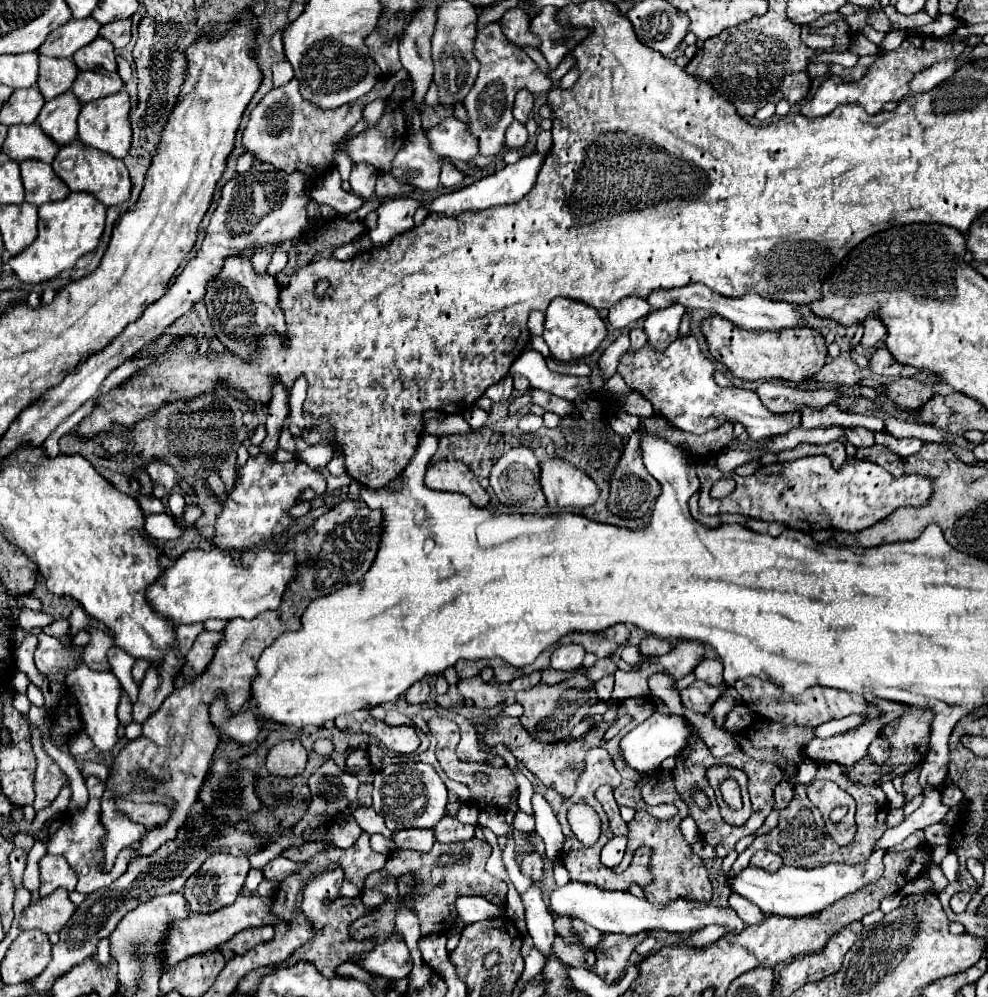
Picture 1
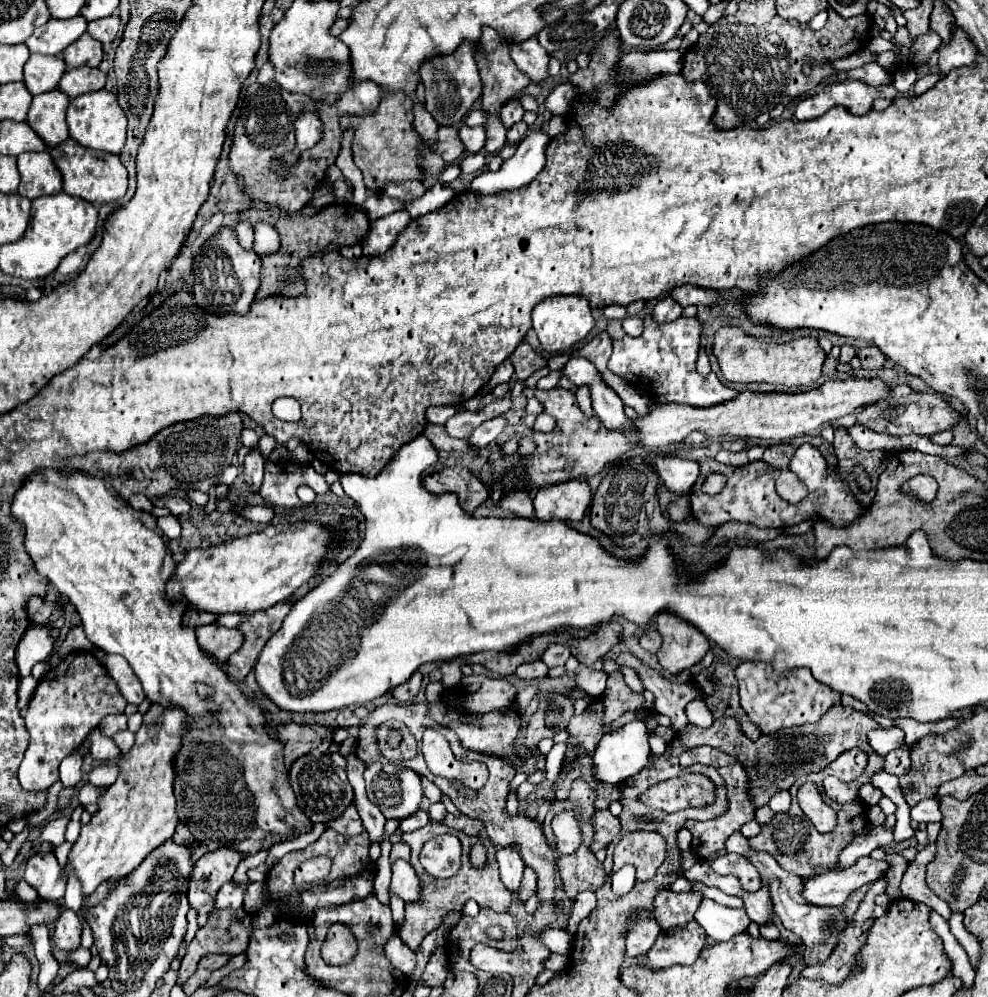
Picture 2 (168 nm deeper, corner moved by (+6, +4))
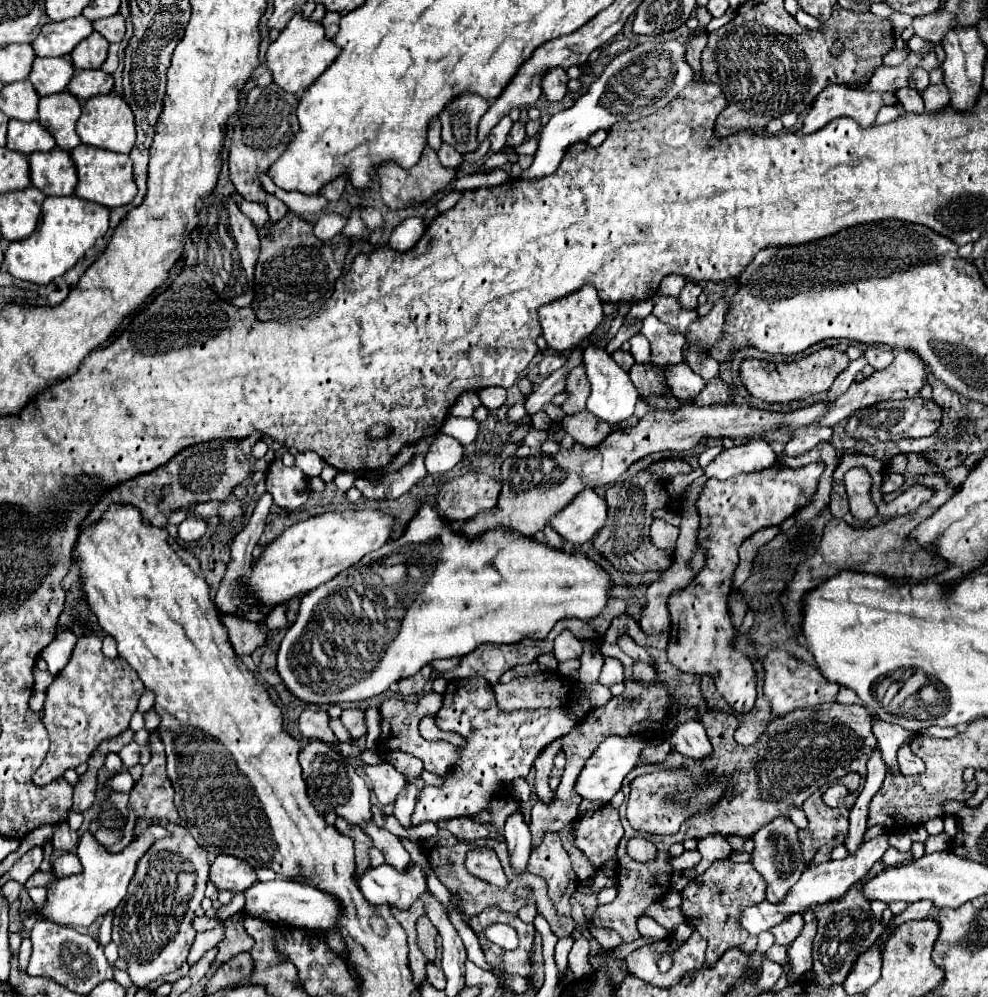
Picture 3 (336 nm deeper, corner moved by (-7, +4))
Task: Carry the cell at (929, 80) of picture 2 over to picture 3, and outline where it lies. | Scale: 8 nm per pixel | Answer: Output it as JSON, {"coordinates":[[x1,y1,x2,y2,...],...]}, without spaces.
{"coordinates":[[943,83,941,85,929,85,923,93,923,101,925,101,927,113,937,113,949,105,949,91]]}

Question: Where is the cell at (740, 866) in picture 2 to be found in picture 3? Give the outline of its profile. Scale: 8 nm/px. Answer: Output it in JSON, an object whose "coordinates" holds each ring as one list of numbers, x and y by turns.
{"coordinates":[[719,859,703,875,685,885,681,899,685,921,709,943,705,953,705,967,713,967,727,949,741,947,747,941,749,933,743,931,739,919,745,907,765,901,765,879,755,871,751,863,733,863,731,859]]}

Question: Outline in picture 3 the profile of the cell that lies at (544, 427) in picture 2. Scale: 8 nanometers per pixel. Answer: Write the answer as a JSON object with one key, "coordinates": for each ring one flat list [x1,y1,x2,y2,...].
{"coordinates":[[581,411,577,415,566,415,561,425,579,445,585,445,585,447,595,447,603,443,603,439,613,431,609,423,599,421,589,411]]}

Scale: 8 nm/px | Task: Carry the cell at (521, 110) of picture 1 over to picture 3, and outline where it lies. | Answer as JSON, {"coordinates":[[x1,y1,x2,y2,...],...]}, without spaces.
{"coordinates":[[515,121,509,135,507,135,507,147,517,147,525,141,525,123]]}

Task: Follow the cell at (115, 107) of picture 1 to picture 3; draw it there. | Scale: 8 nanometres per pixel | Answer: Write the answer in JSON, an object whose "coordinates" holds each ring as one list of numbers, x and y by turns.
{"coordinates":[[95,95,83,103,81,117,77,121,77,133,81,143,95,145,113,153,129,153,135,143,135,121,133,113,119,95]]}

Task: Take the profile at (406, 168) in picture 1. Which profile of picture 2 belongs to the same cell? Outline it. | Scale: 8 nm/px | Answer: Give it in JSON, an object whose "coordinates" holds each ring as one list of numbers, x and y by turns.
{"coordinates":[[440,127,438,129,438,143,434,143,432,151,442,155,448,165,456,163,464,153,464,147,458,139,458,127]]}

